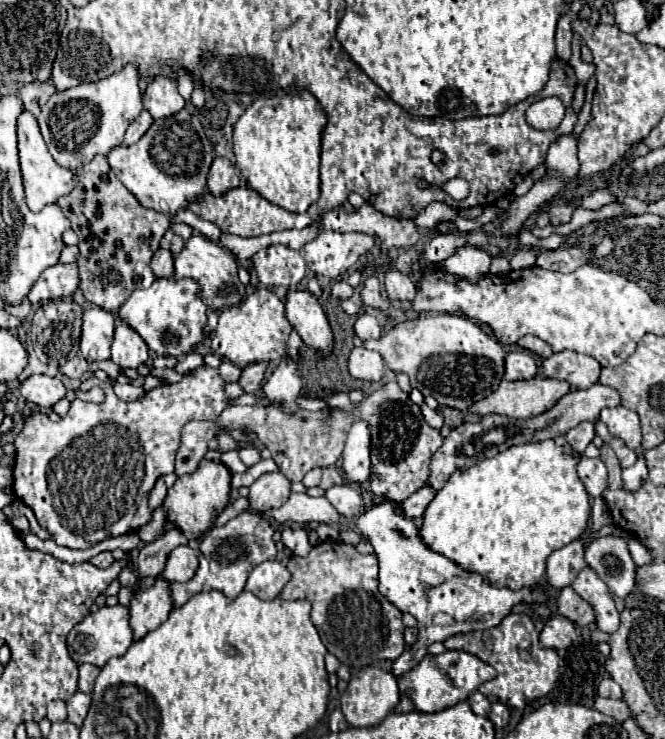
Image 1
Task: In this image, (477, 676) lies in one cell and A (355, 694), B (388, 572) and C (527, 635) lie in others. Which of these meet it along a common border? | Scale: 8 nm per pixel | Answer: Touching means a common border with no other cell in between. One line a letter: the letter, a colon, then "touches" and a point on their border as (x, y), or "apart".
A: touches (398, 685)
B: touches (413, 667)
C: touches (479, 659)

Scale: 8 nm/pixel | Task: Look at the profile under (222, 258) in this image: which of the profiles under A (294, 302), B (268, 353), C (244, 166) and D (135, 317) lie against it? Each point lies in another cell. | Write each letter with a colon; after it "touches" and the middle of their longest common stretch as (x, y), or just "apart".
A: apart
B: touches (235, 305)
C: apart
D: touches (199, 285)

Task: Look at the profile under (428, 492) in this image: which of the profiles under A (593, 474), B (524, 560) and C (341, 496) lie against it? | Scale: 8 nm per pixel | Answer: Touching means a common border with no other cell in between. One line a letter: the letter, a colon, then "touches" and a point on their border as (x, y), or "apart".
A: apart
B: touches (428, 505)
C: apart

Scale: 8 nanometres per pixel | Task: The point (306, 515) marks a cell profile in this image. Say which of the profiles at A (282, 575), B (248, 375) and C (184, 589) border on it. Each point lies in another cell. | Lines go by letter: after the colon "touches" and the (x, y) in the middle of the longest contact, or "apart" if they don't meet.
A: apart
B: apart
C: touches (264, 517)

